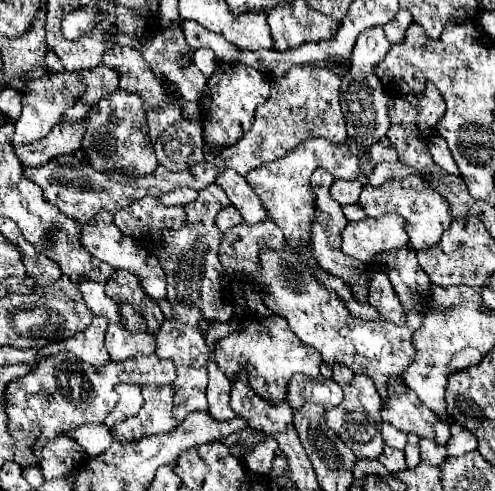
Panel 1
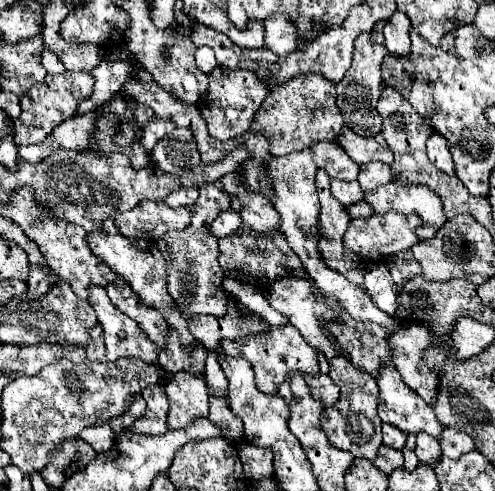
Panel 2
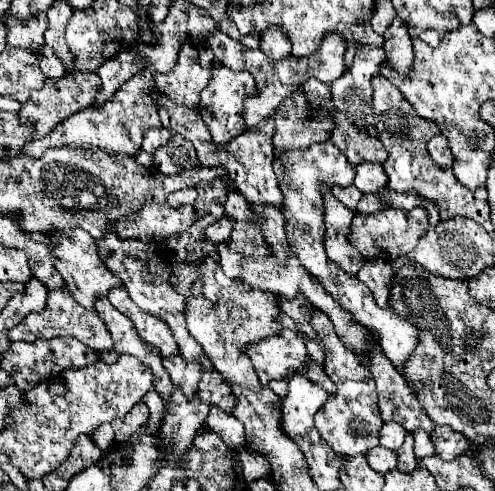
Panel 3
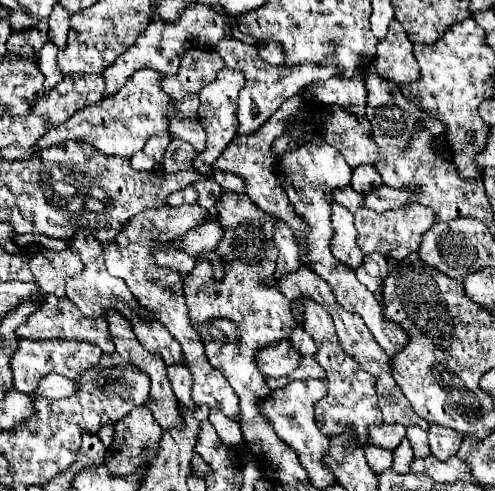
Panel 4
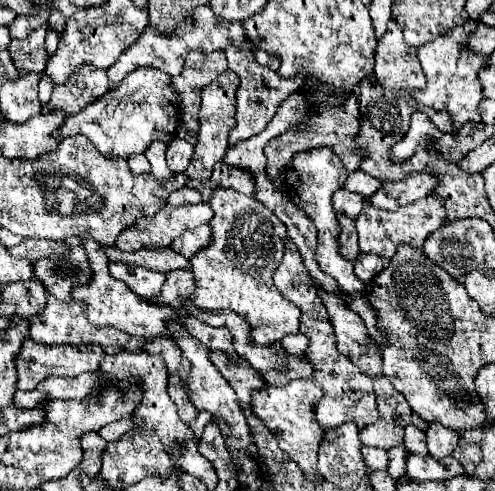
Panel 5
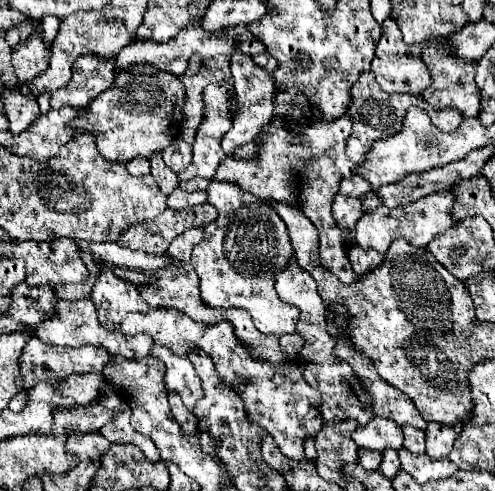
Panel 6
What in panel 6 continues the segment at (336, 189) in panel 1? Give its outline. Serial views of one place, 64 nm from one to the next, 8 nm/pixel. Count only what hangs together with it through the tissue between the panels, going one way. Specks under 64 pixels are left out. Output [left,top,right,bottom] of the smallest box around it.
[332,194,362,242]

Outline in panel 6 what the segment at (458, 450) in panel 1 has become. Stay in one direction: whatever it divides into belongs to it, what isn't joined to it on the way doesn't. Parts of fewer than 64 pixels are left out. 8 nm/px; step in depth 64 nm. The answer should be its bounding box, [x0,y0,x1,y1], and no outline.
[426,424,456,460]

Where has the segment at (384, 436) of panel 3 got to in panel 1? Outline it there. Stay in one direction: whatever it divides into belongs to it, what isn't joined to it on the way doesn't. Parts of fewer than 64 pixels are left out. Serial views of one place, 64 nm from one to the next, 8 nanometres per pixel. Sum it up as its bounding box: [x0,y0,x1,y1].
[382,422,406,450]

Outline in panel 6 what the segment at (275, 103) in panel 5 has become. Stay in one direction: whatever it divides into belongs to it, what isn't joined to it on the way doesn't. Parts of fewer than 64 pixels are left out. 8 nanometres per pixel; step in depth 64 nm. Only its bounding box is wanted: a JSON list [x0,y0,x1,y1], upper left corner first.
[222,52,276,156]

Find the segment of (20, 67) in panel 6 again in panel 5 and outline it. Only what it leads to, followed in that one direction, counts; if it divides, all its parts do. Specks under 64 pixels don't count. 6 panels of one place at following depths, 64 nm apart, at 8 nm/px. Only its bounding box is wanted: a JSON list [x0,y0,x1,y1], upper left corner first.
[8,26,48,74]

